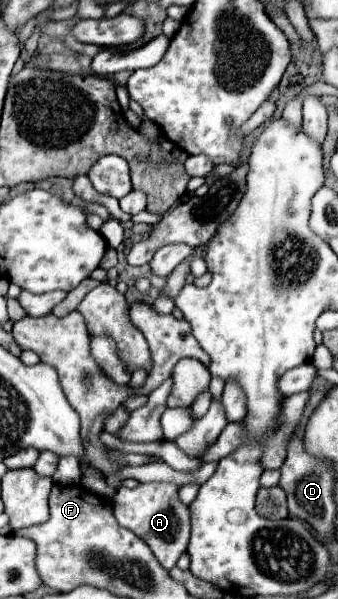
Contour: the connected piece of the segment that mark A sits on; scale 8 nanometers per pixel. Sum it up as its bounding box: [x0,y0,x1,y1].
[113,481,189,569]

